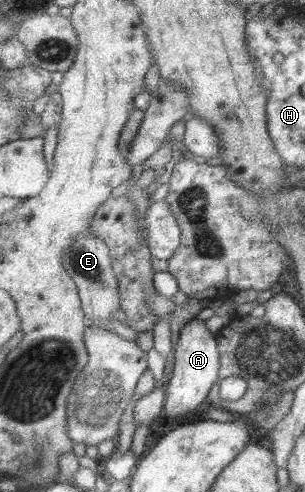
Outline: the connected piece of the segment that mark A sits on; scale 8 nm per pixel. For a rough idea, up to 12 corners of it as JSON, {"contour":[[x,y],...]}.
{"contour":[[203,322],[176,343],[164,407],[199,413],[221,378],[220,343]]}

